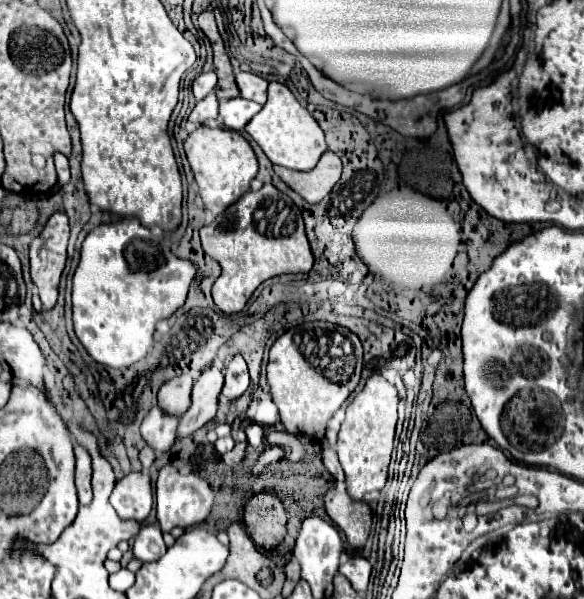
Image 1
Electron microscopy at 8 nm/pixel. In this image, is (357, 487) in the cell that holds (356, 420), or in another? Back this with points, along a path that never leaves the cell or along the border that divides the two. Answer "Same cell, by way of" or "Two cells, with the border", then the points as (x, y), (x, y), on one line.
Same cell, by way of (364, 451), (359, 459), (364, 474)

